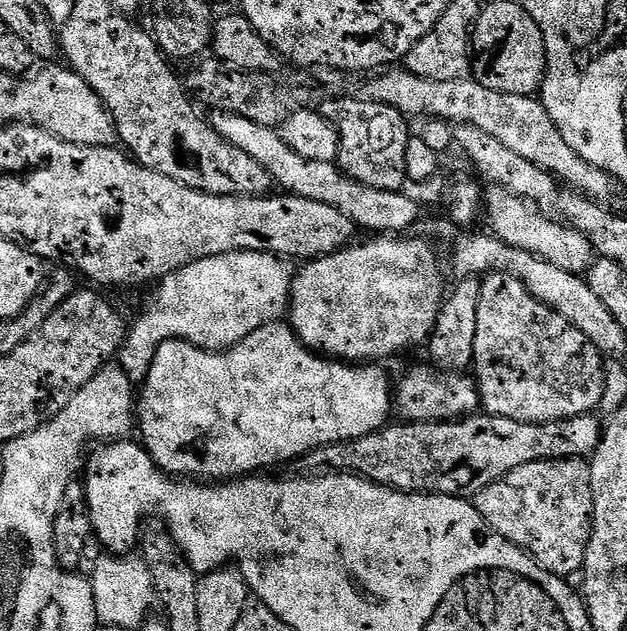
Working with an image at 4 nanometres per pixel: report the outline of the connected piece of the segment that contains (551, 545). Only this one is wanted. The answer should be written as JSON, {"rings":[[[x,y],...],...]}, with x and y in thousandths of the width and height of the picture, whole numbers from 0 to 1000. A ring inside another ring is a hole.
{"rings":[[[895,726],[885,732],[850,732],[836,735],[836,742],[823,742],[810,748],[797,761],[778,767],[778,773],[754,784],[756,802],[783,840],[804,849],[837,878],[855,887],[861,900],[888,916],[904,918],[907,910],[928,900],[931,881],[938,868],[938,856],[944,843],[944,767],[941,765],[941,734],[931,726]]]}

